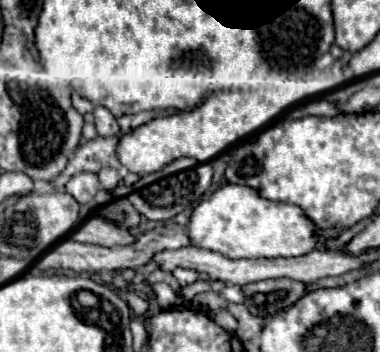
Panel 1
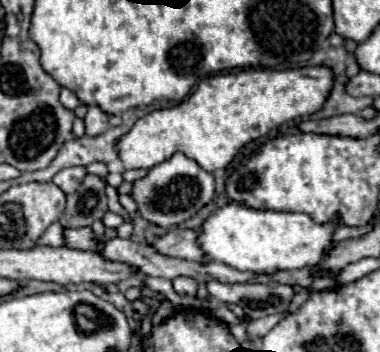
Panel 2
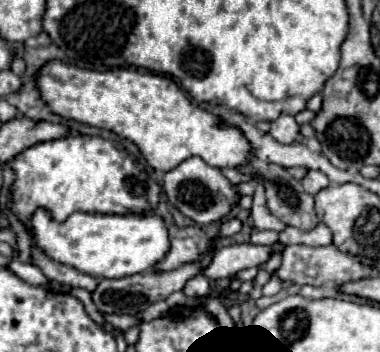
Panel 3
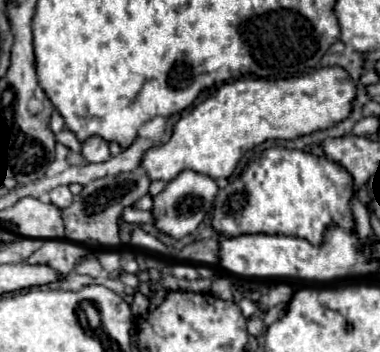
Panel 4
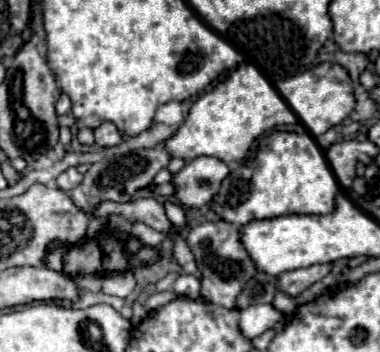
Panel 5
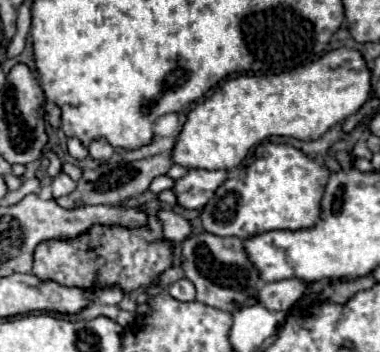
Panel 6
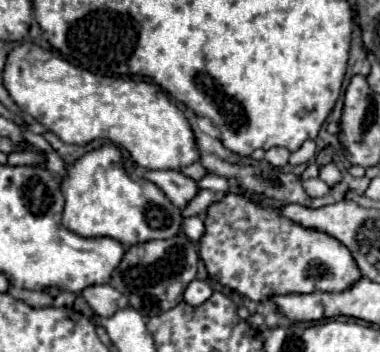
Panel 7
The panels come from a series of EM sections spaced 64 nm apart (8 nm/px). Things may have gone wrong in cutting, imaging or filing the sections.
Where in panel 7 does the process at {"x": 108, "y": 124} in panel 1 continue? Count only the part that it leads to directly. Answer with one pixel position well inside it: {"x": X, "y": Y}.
{"x": 277, "y": 157}

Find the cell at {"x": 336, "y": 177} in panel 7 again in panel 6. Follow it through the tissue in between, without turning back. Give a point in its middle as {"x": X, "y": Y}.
{"x": 54, "y": 170}

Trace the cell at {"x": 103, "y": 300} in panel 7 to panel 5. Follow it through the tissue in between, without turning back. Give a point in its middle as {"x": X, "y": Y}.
{"x": 294, "y": 282}

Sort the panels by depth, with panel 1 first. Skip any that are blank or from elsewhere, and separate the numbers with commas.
1, 2, 3, 4, 5, 6, 7

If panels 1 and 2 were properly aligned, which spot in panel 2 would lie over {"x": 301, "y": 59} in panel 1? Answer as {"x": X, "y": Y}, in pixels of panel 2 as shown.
{"x": 297, "y": 45}

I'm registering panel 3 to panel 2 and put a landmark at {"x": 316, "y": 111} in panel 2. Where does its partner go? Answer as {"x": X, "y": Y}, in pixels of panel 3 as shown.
{"x": 63, "y": 111}

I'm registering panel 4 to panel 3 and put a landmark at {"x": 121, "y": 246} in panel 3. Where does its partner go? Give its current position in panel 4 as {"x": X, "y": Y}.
{"x": 256, "y": 261}

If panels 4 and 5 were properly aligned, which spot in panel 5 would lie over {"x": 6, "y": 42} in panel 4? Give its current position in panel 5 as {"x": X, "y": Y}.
{"x": 17, "y": 21}

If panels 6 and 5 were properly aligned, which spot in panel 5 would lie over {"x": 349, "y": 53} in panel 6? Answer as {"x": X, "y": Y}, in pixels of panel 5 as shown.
{"x": 339, "y": 63}

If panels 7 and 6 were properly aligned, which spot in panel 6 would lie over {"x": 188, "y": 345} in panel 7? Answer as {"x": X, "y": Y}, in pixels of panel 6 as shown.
{"x": 191, "y": 345}

